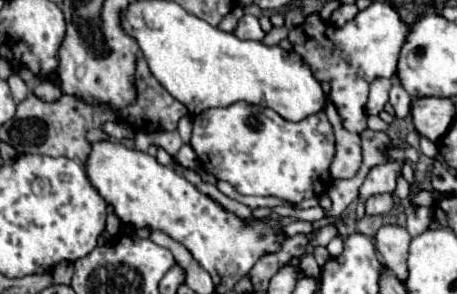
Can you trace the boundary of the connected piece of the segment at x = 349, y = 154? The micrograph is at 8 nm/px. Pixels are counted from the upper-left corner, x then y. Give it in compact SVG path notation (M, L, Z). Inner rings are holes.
M332 103L326 105L326 115L334 127L336 135L336 157L332 161L330 173L334 179L350 179L358 173L360 163L362 163L362 151L360 151L360 135L348 133L342 127L342 121L336 113L336 107Z

